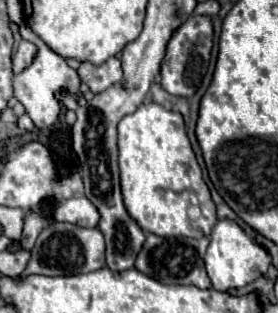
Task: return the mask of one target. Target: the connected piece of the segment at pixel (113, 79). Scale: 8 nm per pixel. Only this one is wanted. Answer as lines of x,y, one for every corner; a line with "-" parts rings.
110,57
102,65
94,65
94,63
84,61
78,67
78,77
82,79
82,83
86,83
90,87
92,93
102,93
110,85
114,85
122,79
120,61
116,57

